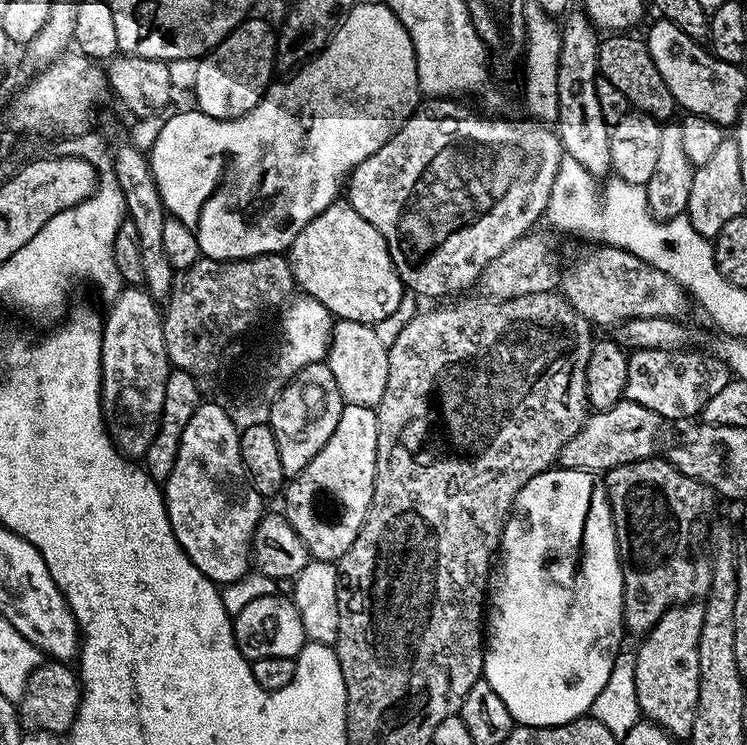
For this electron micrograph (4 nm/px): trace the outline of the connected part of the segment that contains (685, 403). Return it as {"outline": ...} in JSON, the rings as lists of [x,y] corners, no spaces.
{"outline":[[[671,348],[635,349],[628,357],[625,397],[646,406],[646,410],[654,410],[654,414],[658,414],[668,422],[684,420],[687,416],[699,417],[704,411],[706,402],[710,402],[710,398],[714,398],[714,394],[718,394],[718,390],[722,390],[722,386],[728,384],[730,373],[728,365],[719,356],[715,354],[699,356],[696,352],[688,351],[673,350]]]}

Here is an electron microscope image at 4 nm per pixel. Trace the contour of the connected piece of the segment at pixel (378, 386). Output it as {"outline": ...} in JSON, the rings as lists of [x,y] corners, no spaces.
{"outline":[[[336,320],[332,326],[332,345],[328,348],[326,363],[345,404],[375,408],[386,394],[386,374],[390,374],[388,348],[382,346],[373,325],[349,320]]]}

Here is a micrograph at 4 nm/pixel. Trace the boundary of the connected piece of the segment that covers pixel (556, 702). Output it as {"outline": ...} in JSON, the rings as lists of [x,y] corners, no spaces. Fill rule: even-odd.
{"outline":[[[553,466],[547,472],[540,472],[534,478],[530,478],[530,482],[526,482],[526,486],[520,488],[516,501],[512,503],[512,511],[508,513],[508,521],[504,524],[498,552],[498,571],[495,573],[494,587],[490,592],[491,611],[486,616],[483,679],[488,681],[494,694],[498,694],[502,702],[506,702],[506,710],[510,710],[513,721],[517,725],[529,728],[552,728],[555,724],[568,724],[571,720],[579,720],[591,709],[594,698],[602,694],[602,686],[606,686],[606,678],[610,678],[616,653],[622,648],[620,635],[625,635],[626,632],[620,551],[616,549],[616,527],[612,521],[612,507],[608,501],[608,490],[604,487],[603,479],[594,472],[559,466]]]}

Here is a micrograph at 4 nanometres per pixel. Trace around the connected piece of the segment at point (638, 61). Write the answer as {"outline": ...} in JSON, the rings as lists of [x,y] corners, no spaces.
{"outline":[[[608,34],[600,40],[600,71],[626,96],[631,107],[637,113],[652,116],[661,122],[668,122],[678,112],[676,99],[670,94],[670,86],[662,82],[662,74],[658,74],[658,66],[654,66],[654,58],[650,58],[648,45],[636,34]]]}

